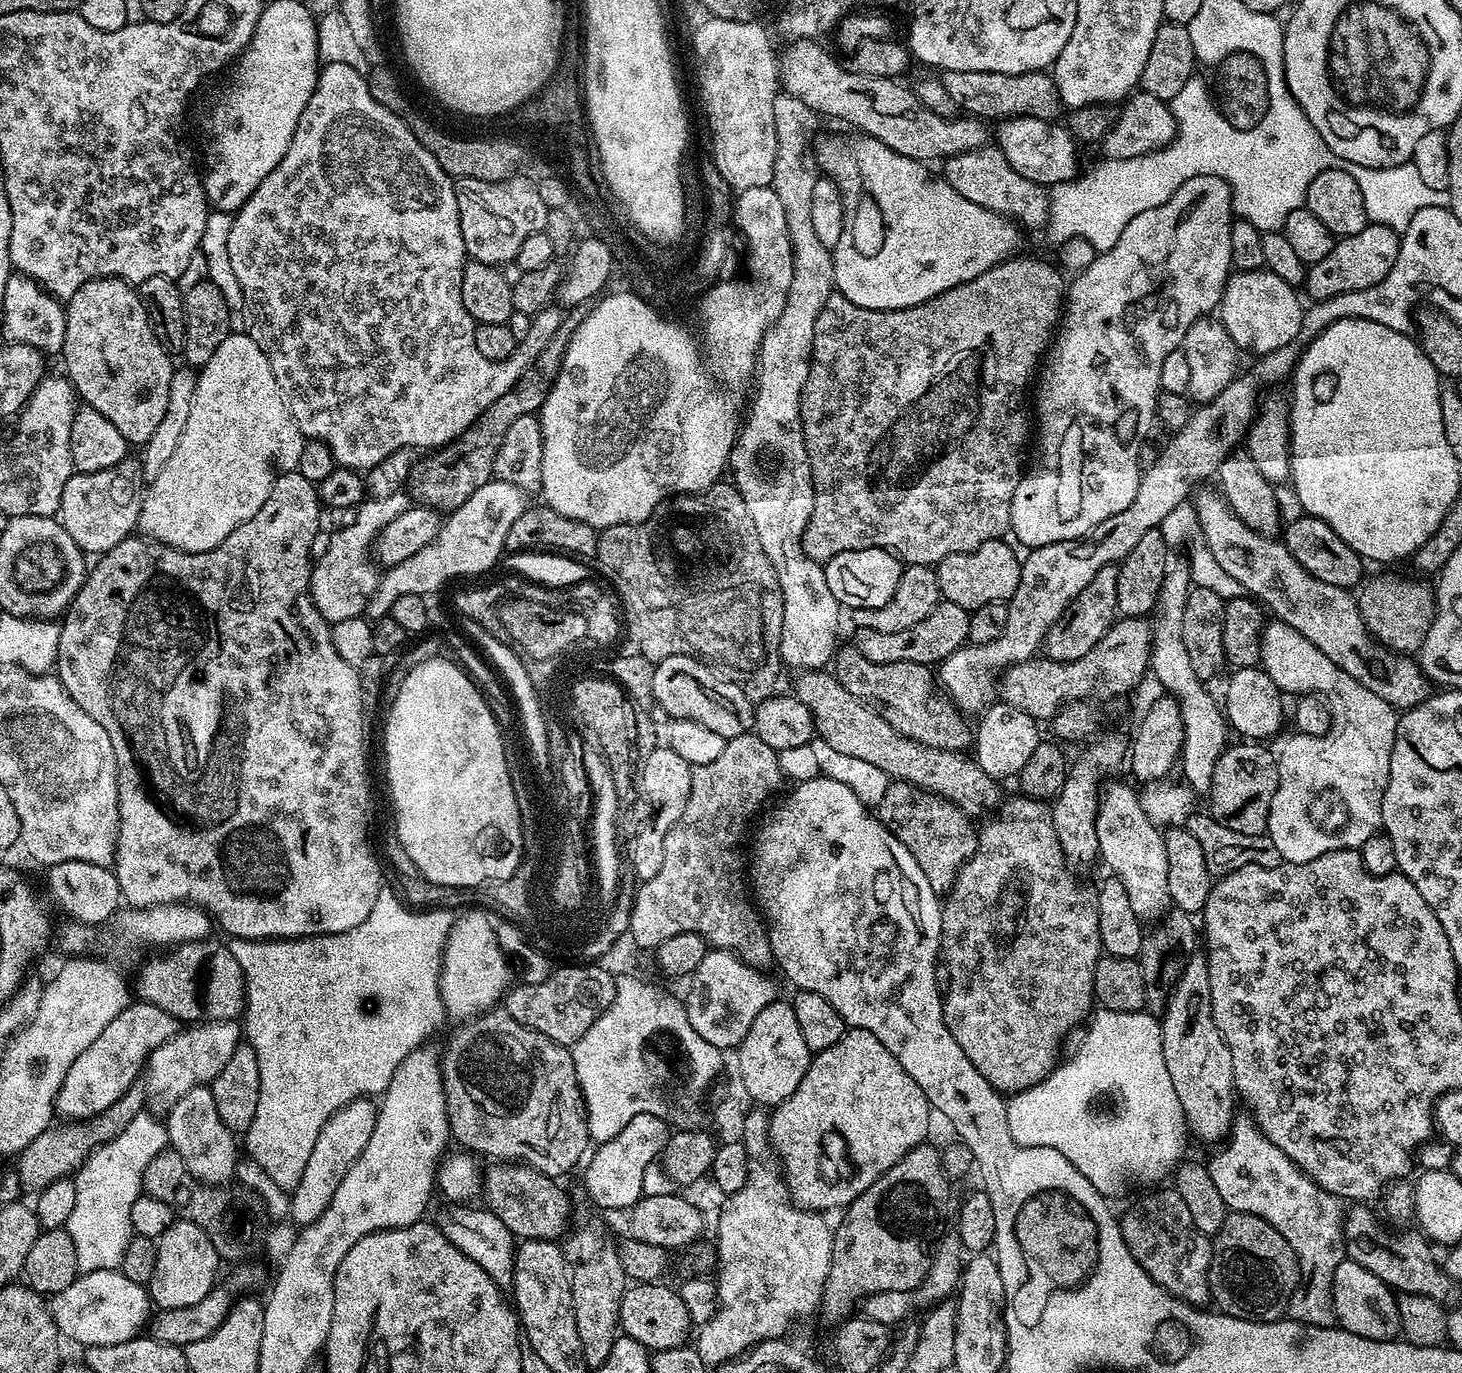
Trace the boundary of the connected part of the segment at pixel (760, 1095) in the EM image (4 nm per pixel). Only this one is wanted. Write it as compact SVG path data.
M778 998L773 1004L766 1006L766 1010L758 1014L758 1018L754 1018L746 1038L735 1053L736 1068L740 1071L738 1081L746 1086L750 1098L757 1105L781 1104L786 1102L786 1098L790 1098L790 1094L794 1094L794 1090L798 1090L798 1082L806 1078L806 1070L813 1055L802 1038L802 1030L798 1027L798 1018L794 1015L791 1003L787 999Z

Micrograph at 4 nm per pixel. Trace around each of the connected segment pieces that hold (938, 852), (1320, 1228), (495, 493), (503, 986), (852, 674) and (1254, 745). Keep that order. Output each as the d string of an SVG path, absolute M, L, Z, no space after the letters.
M889 783L878 805L878 819L914 854L914 862L922 866L922 874L926 874L937 894L947 894L952 889L960 867L976 852L978 828L970 817L957 804L913 784Z
M1240 1114L1233 1119L1232 1131L1220 1150L1213 1160L1207 1161L1207 1166L1222 1202L1233 1212L1249 1212L1270 1222L1290 1242L1298 1258L1300 1285L1290 1298L1287 1315L1315 1328L1333 1327L1334 1270L1346 1258L1341 1201L1307 1176L1281 1148L1271 1144L1251 1115Z
M495 478L488 481L488 483L481 486L479 494L471 496L466 502L462 502L462 506L458 506L456 509L453 509L449 513L449 516L443 521L441 525L440 532L426 547L423 547L422 550L417 552L417 554L412 554L404 562L396 564L394 567L387 569L380 577L377 583L377 588L375 594L371 596L369 600L368 614L371 614L371 619L383 619L391 613L392 606L394 602L398 600L401 596L405 594L414 594L415 596L427 597L431 596L430 594L438 591L447 580L452 580L458 576L470 576L472 574L480 574L488 569L490 569L499 558L503 555L504 552L504 543L506 542L506 530L510 530L510 526L514 526L514 518L518 518L518 514L522 514L526 507L526 496L525 493L522 493L517 490L514 486L510 486L508 482L502 482Z
M480 910L468 912L465 916L457 915L453 919L452 929L448 931L444 954L440 957L440 997L448 1020L471 1022L477 1016L493 1011L503 1001L513 983L513 969L512 972L508 969L509 957L500 946L488 942L488 934L484 934L480 924L484 915Z
M844 646L837 647L834 657L835 664L834 675L837 680L842 682L842 686L846 686L846 690L850 690L850 694L854 694L854 698L864 701L882 719L890 722L890 726L894 726L894 730L898 730L898 734L902 734L914 742L922 742L922 746L930 746L946 752L963 753L973 747L973 725L971 723L968 725L964 721L967 720L965 713L961 712L951 700L947 698L939 700L936 697L938 684L934 679L933 669L929 665L919 664L918 662L886 662L885 664L870 662L866 658L862 658L862 654L854 646L848 646L848 648L844 648Z
M1236 742L1233 746L1225 747L1223 755L1214 766L1214 778L1206 799L1212 803L1211 815L1215 816L1230 830L1238 830L1238 834L1250 834L1262 836L1268 831L1268 815L1270 814L1270 802L1274 798L1274 790L1278 787L1278 770L1280 761L1275 751L1271 752L1268 746L1260 742Z

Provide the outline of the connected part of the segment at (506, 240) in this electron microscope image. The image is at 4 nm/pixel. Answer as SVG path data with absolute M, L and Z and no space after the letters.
M465 180L456 191L458 218L465 253L472 260L497 266L511 265L530 234L543 232L549 209L536 186L518 180L507 184L482 184Z

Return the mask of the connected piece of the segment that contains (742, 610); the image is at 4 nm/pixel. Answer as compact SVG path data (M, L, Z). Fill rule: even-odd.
M724 483L711 484L704 492L677 494L657 506L641 524L615 524L609 528L599 529L596 537L594 563L596 563L597 570L608 579L607 587L614 593L622 612L632 612L632 624L636 624L636 632L640 632L640 640L644 640L644 651L642 652L644 660L647 660L649 656L666 658L695 656L697 660L703 660L709 665L723 670L727 679L737 684L744 691L748 700L759 702L774 695L777 691L776 683L780 680L780 668L782 669L780 639L782 638L782 614L784 613L782 590L774 566L770 562L770 558L766 558L765 551L762 550L761 539L758 538L754 526L754 518L750 518L750 510L745 505L742 494L736 488L735 483Z

